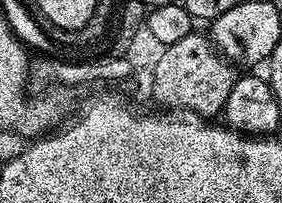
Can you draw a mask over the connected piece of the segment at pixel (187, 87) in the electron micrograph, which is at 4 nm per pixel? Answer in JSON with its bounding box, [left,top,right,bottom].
[149,31,236,119]

